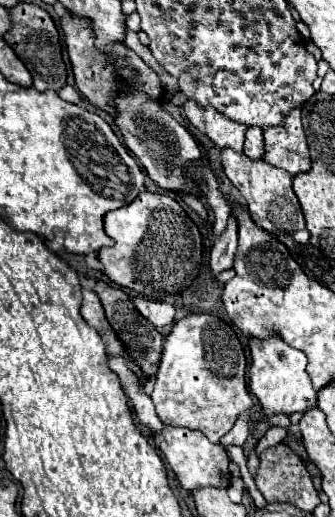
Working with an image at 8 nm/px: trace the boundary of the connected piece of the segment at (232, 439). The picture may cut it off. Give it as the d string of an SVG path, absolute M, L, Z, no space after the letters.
M238 418L234 428L220 440L220 444L238 444L238 446L244 446L248 436L250 436L250 422L246 418Z

